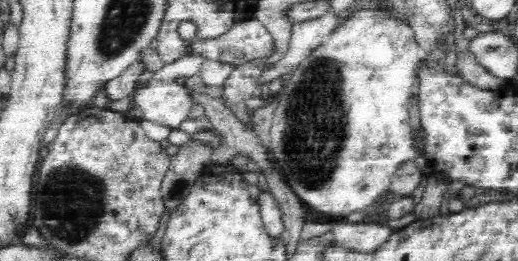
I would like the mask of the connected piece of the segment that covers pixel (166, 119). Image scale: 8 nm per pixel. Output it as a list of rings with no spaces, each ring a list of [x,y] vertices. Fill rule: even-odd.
[[[150,79],[147,83],[136,88],[134,101],[140,107],[143,120],[163,125],[171,130],[178,129],[185,120],[190,119],[192,107],[195,102],[192,92],[184,85],[183,81],[163,81]]]

